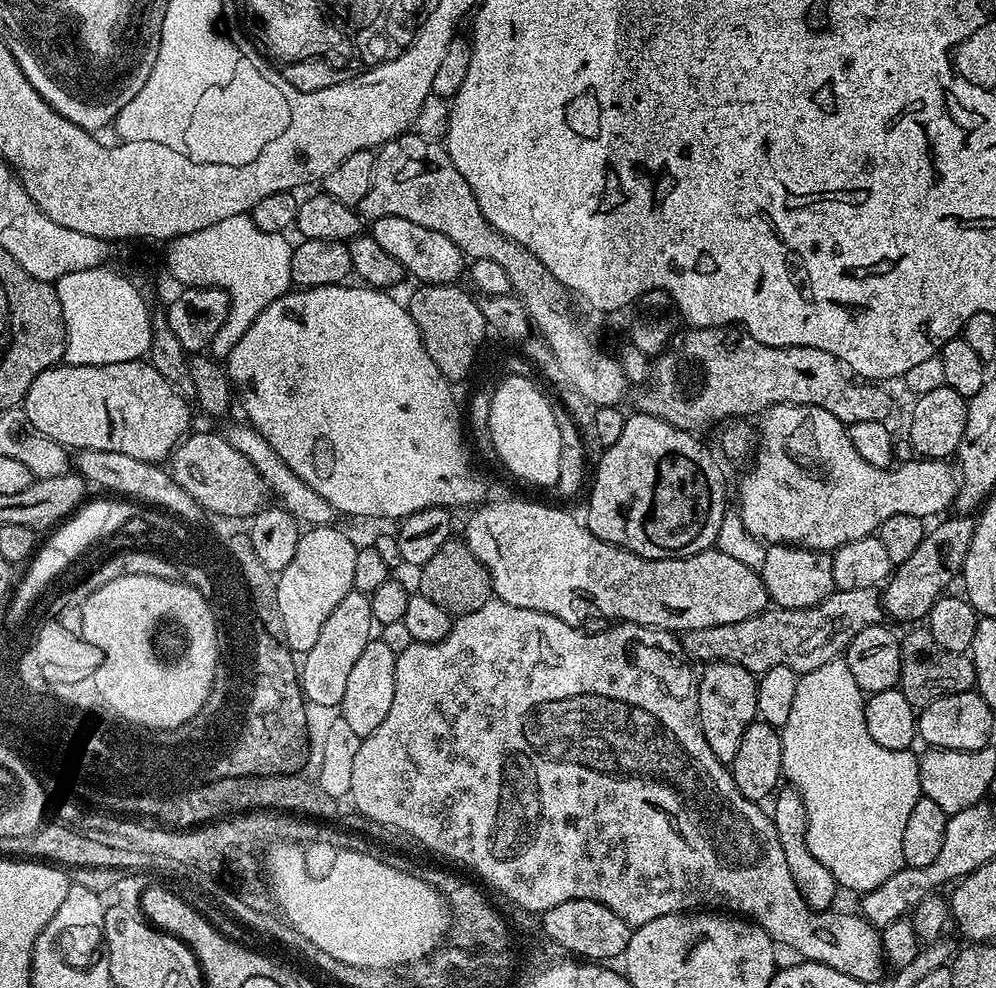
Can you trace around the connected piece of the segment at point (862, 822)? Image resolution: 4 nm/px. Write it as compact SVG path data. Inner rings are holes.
M837 658L826 662L824 666L818 666L818 670L810 670L803 673L798 679L798 690L794 694L794 706L790 706L790 718L786 718L786 726L780 732L782 742L782 773L783 779L791 787L802 794L802 802L806 806L806 846L822 866L826 866L834 874L841 889L849 888L855 894L863 894L882 886L890 874L894 874L899 868L905 867L902 854L902 833L906 831L906 821L910 818L910 810L914 810L914 802L921 798L920 790L920 762L917 753L912 750L886 750L886 746L878 746L874 738L870 738L870 730L866 730L866 718L864 717L864 702L866 696L860 687L854 682L854 674L850 674L850 666L843 658Z

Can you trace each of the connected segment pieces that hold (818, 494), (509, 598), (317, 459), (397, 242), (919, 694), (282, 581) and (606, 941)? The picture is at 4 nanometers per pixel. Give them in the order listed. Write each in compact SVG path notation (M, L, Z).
M776 404L767 409L759 420L752 469L740 480L738 511L742 526L746 526L752 537L765 545L795 544L831 554L846 542L879 533L882 522L886 522L886 518L894 518L894 514L939 517L956 503L960 481L957 469L953 465L951 468L948 460L915 458L890 468L870 466L870 462L854 450L847 427L834 418L830 410L805 404Z
M496 500L493 504L484 502L475 509L476 512L468 520L468 525L464 528L462 539L468 548L486 566L486 570L492 579L492 591L495 599L502 602L510 602L510 606L518 606L522 610L538 610L542 614L550 614L562 622L573 626L583 625L583 620L588 620L591 616L601 616L604 622L627 622L630 624L645 624L648 628L665 628L667 632L673 634L683 634L690 630L702 630L706 626L726 626L726 622L742 622L751 616L757 616L769 607L768 591L762 582L759 571L752 568L745 559L730 558L730 554L722 554L719 548L713 546L702 550L693 556L671 556L661 560L651 560L642 558L625 548L619 548L613 544L602 542L588 529L587 523L575 520L564 508L551 508L548 504L539 504L536 500Z
M351 283L331 284L317 288L291 290L284 296L270 302L268 306L248 325L246 334L236 336L230 354L226 358L226 371L235 395L244 407L247 423L256 428L258 434L274 448L282 458L314 493L320 494L330 504L335 513L345 512L348 516L373 516L376 520L403 521L405 516L427 508L457 510L467 504L476 506L485 499L484 484L476 477L468 452L464 449L466 428L462 423L462 408L456 405L453 385L434 366L434 358L427 353L414 318L410 318L407 307L400 304L387 291L369 286L351 288Z
M387 216L371 221L370 234L390 257L399 262L403 271L420 284L456 284L459 276L465 275L464 253L450 242L450 238L446 238L446 234L438 234L438 230L426 230L426 226L418 226L418 222Z
M912 626L909 628L912 629L900 636L900 682L898 685L900 693L906 698L906 702L910 702L913 708L919 710L938 698L946 698L950 694L962 694L975 689L976 671L971 655L954 650L945 650L942 646L938 646L934 634L930 634L927 627Z
M309 527L301 531L298 550L294 550L290 566L275 577L280 632L285 644L296 654L308 652L310 646L314 646L326 618L330 618L338 602L354 590L354 558L358 544L336 527Z
M593 900L558 902L558 906L546 910L542 915L543 933L563 946L568 954L576 958L583 958L588 962L612 962L615 956L616 959L623 957L634 931L633 925L618 918L618 914L614 914L614 910Z

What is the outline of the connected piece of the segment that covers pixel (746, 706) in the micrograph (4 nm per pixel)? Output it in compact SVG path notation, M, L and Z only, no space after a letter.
M713 660L703 665L704 673L698 676L698 714L702 734L706 734L706 743L714 750L714 758L723 764L731 765L734 754L738 754L738 746L742 743L742 734L746 734L746 726L757 719L756 703L758 690L757 673L746 670L734 662Z

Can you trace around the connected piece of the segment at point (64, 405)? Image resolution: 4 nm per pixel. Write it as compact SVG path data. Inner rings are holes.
M144 358L113 364L74 364L47 368L38 374L38 378L34 378L24 396L22 407L24 419L31 427L46 434L46 438L54 438L54 442L69 450L114 450L117 454L130 454L130 458L140 458L142 462L151 464L160 464L171 457L177 444L189 431L188 423L192 420L189 401L184 400Z

